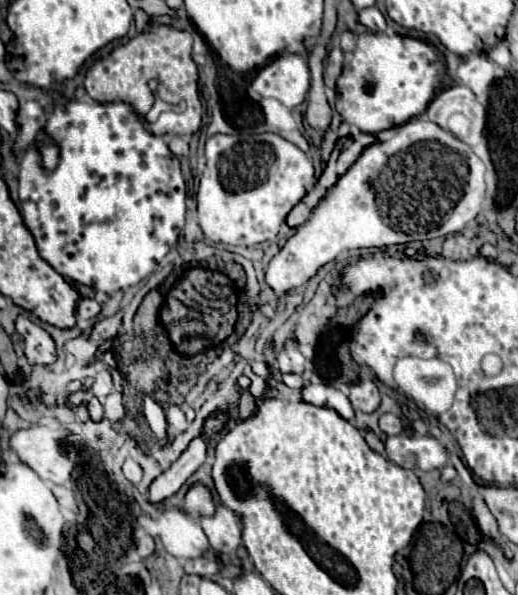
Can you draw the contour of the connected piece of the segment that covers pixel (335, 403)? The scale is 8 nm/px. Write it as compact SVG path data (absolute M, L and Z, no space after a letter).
M324 383L322 385L306 385L302 391L302 397L304 397L304 401L314 403L318 407L334 409L346 421L354 419L354 407L350 405L350 399L332 385L324 385Z

